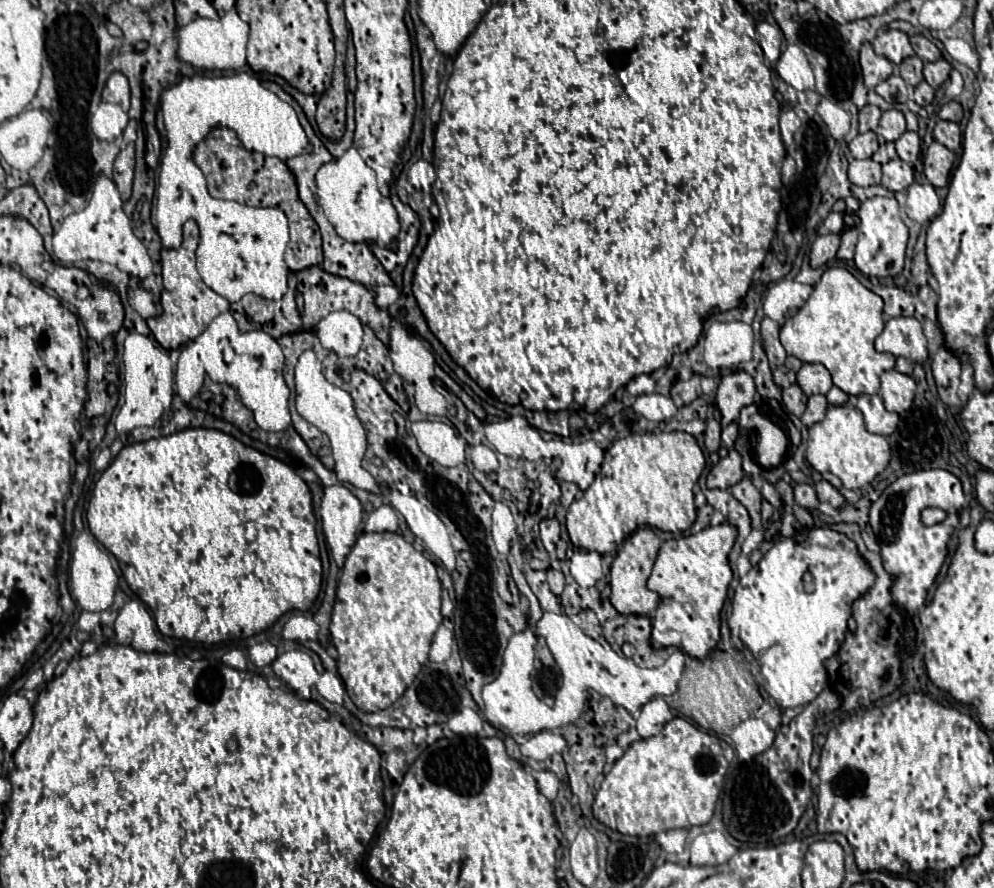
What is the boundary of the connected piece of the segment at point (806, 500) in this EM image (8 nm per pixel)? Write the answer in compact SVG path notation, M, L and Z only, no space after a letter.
M796 484L794 486L794 500L806 510L816 510L818 504L820 504L814 488L810 484Z

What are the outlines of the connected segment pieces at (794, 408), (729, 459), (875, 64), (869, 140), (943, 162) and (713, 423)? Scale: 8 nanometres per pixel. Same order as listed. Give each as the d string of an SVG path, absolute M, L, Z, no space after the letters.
M792 384L788 388L782 390L782 402L786 404L788 412L792 412L794 416L802 416L804 408L806 408L806 394L800 390L798 384Z
M730 450L726 458L722 458L708 474L706 478L706 486L708 488L720 488L726 490L730 486L734 486L736 482L740 482L744 476L742 470L742 458L736 450Z
M864 44L860 50L860 66L866 88L874 88L878 82L886 80L894 68L894 64L888 58L878 56L870 44Z
M866 132L866 134L858 134L850 144L848 144L850 152L854 158L870 158L876 150L878 150L878 140L874 132Z
M932 142L924 156L924 174L932 186L946 186L956 154L942 146L940 142Z
M714 418L706 420L706 432L704 432L706 440L704 440L704 444L706 444L708 452L716 452L718 450L718 446L720 446L720 432L722 432L722 428L720 428L718 420L714 420Z

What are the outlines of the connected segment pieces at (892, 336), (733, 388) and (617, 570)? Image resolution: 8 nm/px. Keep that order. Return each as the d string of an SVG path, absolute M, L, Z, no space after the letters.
M910 316L890 318L882 334L876 338L874 346L878 352L904 356L916 364L922 364L928 360L926 338L922 334L922 326L916 318L910 318Z
M736 370L724 376L716 394L716 406L720 408L722 414L722 426L736 422L740 410L754 402L754 394L756 386L750 374Z
M640 528L624 540L610 568L610 588L612 588L610 602L620 614L650 614L652 610L656 610L660 596L646 588L646 580L652 572L658 548L660 548L660 538L654 534L652 528Z

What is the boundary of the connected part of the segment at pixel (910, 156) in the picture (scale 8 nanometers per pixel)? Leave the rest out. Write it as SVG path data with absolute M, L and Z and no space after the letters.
M904 132L898 140L896 140L896 152L898 156L908 162L914 164L920 158L920 138L916 132Z

